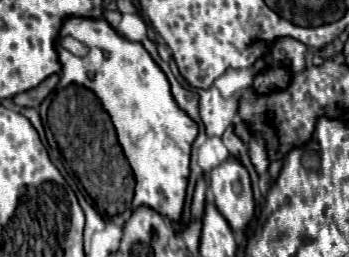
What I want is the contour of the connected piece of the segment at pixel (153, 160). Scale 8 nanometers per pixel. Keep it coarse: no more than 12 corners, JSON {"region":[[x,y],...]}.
{"region":[[71,17],[59,87],[91,89],[137,181],[179,221],[197,123],[145,47]]}

